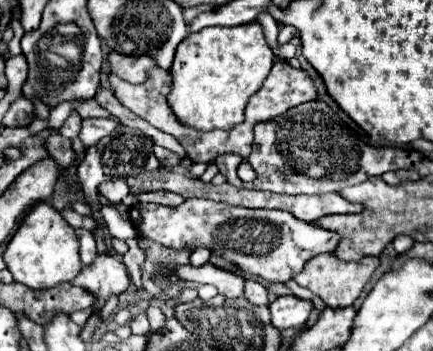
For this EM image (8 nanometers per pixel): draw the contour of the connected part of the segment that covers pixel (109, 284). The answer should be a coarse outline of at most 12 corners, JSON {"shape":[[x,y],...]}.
{"shape":[[99,255],[73,279],[97,301],[127,291],[125,265]]}

